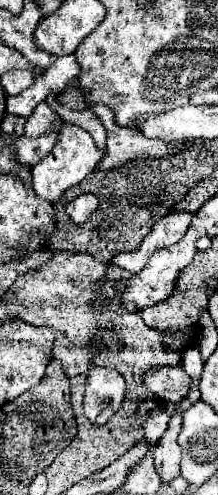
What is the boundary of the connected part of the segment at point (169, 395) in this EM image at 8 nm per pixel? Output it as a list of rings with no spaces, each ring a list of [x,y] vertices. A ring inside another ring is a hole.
[[[181,365],[151,369],[143,375],[143,387],[159,401],[171,401],[171,403],[183,401],[187,397],[189,383],[191,379]]]

